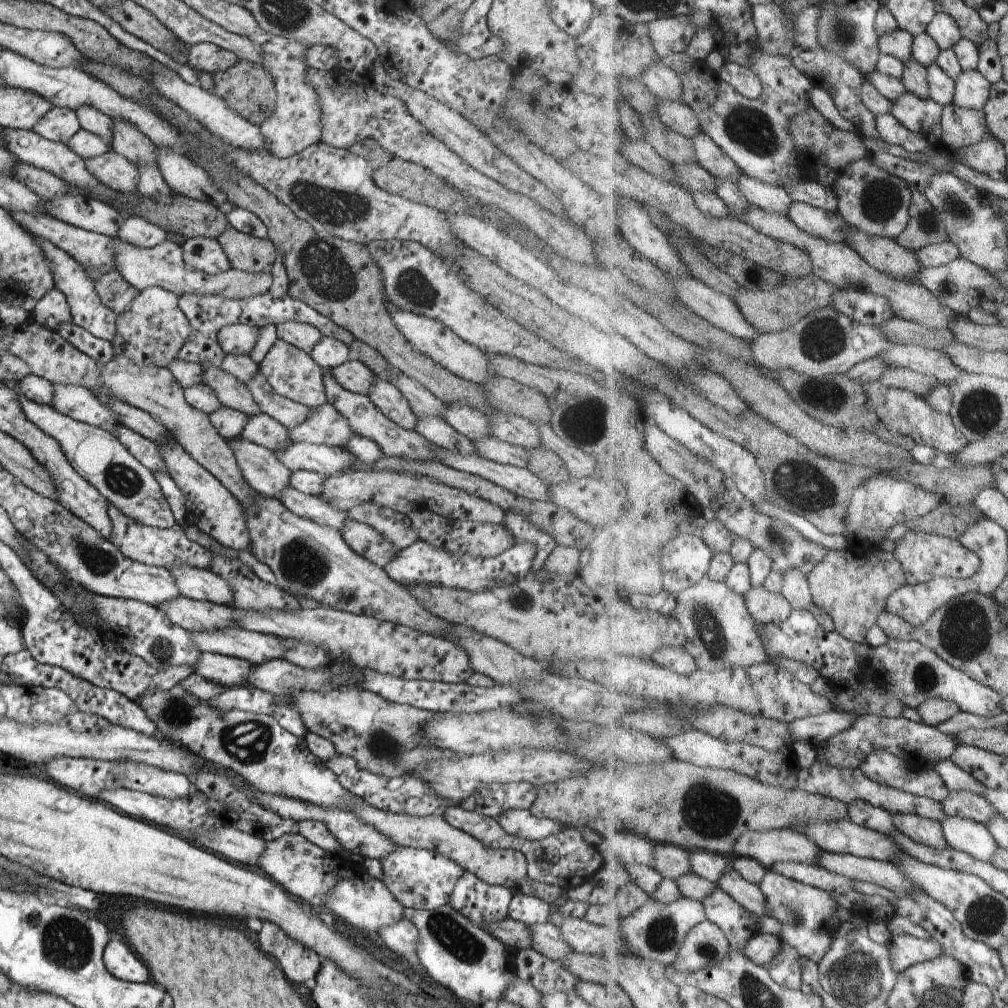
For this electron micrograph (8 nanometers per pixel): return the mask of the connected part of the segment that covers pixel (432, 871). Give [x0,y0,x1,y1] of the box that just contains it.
[380,846,464,910]

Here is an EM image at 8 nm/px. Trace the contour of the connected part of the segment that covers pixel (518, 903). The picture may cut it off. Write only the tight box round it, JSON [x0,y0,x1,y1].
[509,894,551,925]

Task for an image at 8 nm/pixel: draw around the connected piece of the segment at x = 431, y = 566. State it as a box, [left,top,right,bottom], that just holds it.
[384,539,537,592]

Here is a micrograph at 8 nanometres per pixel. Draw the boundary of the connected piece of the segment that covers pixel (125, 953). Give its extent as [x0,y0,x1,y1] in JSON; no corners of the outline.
[103,940,149,983]

